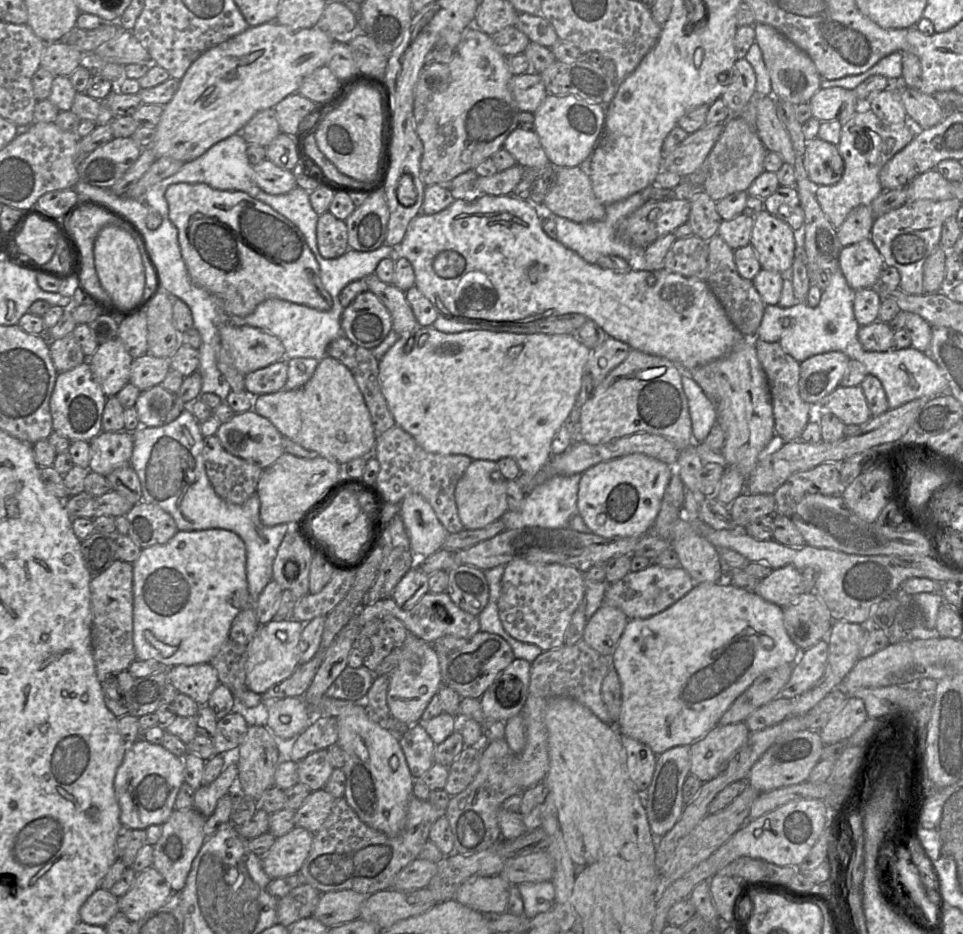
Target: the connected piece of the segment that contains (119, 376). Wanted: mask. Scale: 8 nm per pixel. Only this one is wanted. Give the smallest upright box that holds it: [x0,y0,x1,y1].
[87,337,133,397]

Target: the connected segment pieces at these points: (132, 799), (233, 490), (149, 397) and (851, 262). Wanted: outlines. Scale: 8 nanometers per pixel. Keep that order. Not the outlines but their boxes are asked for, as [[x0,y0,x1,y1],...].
[[114,738,185,830],[203,435,263,505],[134,384,175,427],[838,238,885,291]]

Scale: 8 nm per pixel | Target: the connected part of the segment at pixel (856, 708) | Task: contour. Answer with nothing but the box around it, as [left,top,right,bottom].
[819,697,868,745]

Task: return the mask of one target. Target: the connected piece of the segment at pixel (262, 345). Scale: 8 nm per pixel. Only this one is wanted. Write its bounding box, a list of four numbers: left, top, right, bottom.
[219,322,286,376]

